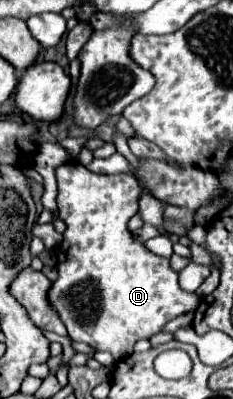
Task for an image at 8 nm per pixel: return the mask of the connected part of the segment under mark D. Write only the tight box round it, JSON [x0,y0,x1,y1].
[50,163,200,359]

